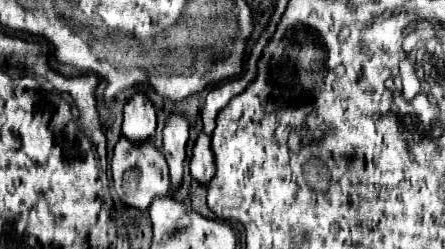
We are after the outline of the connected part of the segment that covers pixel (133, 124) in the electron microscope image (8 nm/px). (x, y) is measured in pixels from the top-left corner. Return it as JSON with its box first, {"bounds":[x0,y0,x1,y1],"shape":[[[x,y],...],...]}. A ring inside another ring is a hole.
{"bounds":[123,90,157,142],"shape":[[[143,90],[135,92],[125,102],[125,108],[123,108],[123,134],[133,142],[149,140],[153,138],[155,124],[157,124],[157,118],[155,118],[153,102]]]}

